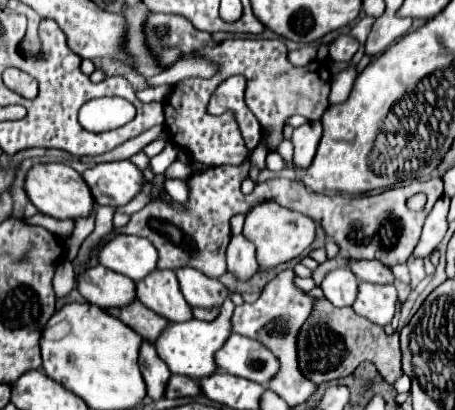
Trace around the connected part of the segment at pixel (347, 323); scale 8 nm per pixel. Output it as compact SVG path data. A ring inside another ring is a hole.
M316 298L312 316L308 316L304 328L300 328L300 338L296 344L300 372L304 372L304 376L308 376L314 384L344 378L364 360L372 362L388 384L394 384L394 380L402 374L398 332L388 336L382 326L358 316L352 308L336 308L326 298Z

